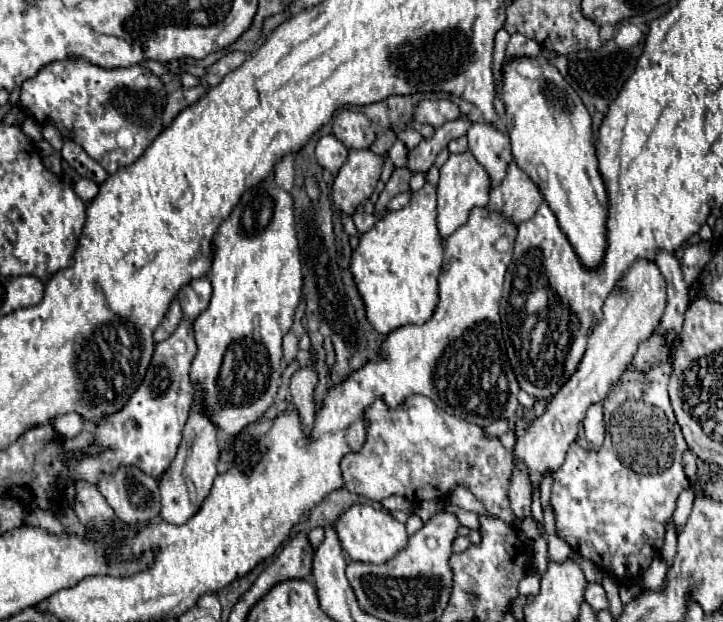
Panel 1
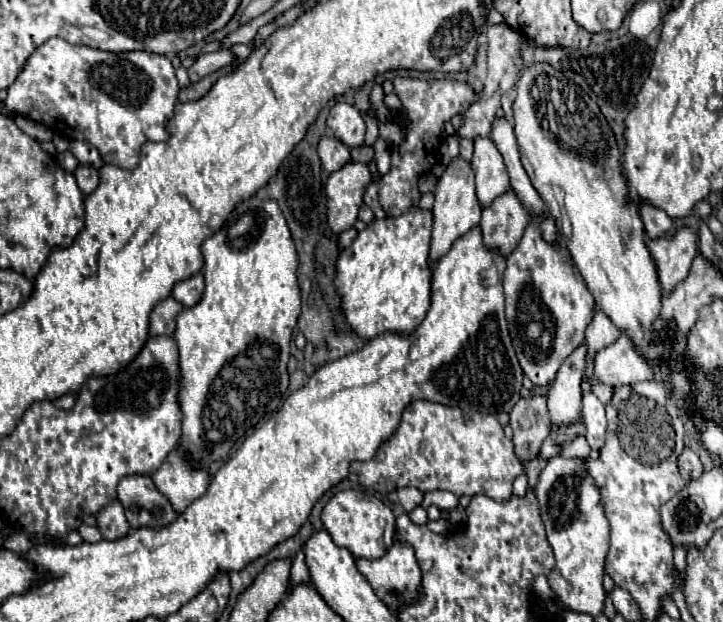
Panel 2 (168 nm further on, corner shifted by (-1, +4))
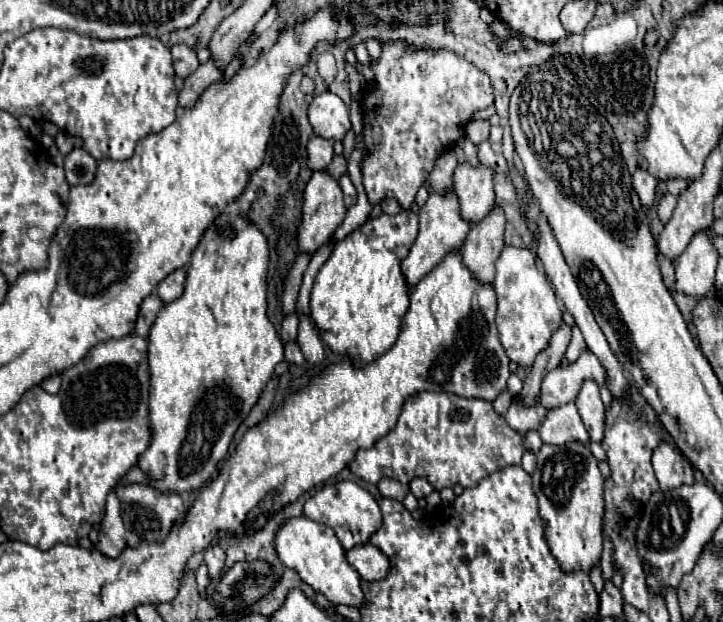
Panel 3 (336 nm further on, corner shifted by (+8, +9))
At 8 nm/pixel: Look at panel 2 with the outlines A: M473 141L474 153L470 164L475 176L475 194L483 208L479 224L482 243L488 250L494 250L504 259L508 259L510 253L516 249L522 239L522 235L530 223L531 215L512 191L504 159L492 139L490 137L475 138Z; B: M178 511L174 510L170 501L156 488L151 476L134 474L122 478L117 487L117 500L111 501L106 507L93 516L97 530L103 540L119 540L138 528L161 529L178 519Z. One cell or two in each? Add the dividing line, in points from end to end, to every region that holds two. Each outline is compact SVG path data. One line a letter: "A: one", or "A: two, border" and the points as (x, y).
A: two, border (511, 189), (498, 195), (483, 208)
B: two, border (117, 500), (123, 507), (126, 521), (131, 529)

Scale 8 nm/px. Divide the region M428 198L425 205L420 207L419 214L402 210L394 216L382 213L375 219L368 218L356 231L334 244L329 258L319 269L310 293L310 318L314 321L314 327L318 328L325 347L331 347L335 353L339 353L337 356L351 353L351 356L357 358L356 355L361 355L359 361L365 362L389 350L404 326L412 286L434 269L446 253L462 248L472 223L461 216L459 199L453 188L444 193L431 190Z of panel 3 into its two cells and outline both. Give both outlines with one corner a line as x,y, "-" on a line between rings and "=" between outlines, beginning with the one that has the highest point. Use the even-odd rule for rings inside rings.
453,188
447,189
444,193
431,190
428,198
425,205
420,207
418,214
417,239
401,263
403,275
410,286
417,285
421,278
443,260
446,253
455,248
462,248
472,225
469,220
461,216
459,199
=
402,210
394,216
382,213
375,219
368,218
356,231
334,244
329,258
315,277
310,293
310,318
314,321
314,327
318,328
320,339
327,349
331,347
335,353
339,353
339,357
346,353
351,353
354,358
361,355
359,361
365,362
382,355
382,352
389,350
397,341
404,326
404,317
409,311
412,290
403,275
401,263
415,243
417,234
418,214

